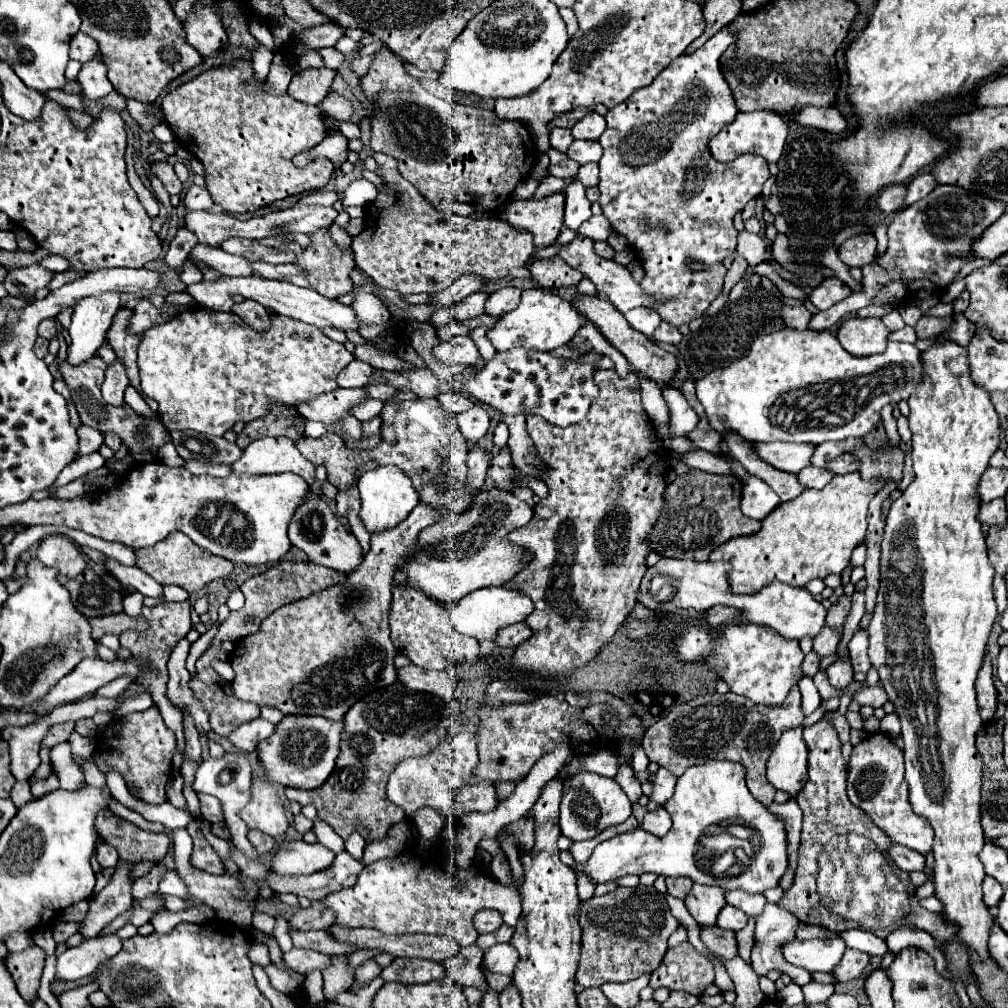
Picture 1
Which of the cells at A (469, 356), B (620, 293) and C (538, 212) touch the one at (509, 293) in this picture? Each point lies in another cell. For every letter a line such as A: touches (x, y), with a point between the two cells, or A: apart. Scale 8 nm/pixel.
A: apart
B: apart
C: apart

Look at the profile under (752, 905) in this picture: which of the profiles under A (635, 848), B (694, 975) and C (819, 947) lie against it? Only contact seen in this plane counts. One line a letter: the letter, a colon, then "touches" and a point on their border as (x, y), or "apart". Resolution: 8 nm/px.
A: touches (744, 890)
B: apart
C: apart

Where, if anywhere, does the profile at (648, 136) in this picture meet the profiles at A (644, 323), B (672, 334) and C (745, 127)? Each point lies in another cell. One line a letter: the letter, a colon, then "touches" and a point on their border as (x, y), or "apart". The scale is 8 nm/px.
A: touches (659, 314)
B: touches (670, 323)
C: touches (739, 155)

